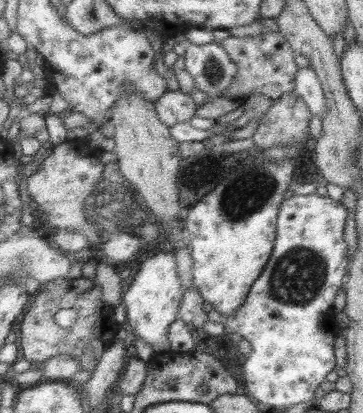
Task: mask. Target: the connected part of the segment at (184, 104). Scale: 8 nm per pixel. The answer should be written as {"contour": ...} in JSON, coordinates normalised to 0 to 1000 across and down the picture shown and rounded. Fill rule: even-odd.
{"contour":[[[457,220],[427,249],[438,288],[466,308],[490,295],[518,295],[537,283],[543,254],[523,228],[501,220]]]}

